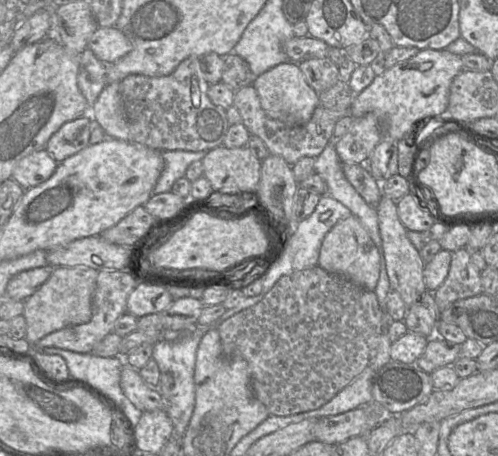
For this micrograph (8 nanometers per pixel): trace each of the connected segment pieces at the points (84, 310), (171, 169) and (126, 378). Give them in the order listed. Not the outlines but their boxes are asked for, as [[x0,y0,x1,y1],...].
[[24,267,98,345],[152,150,208,195],[120,361,165,412]]

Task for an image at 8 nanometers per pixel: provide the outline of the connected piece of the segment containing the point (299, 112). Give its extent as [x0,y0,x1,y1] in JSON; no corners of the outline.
[253,61,320,126]

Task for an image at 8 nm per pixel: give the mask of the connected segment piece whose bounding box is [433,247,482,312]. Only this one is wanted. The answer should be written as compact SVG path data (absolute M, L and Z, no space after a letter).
M464 247L451 253L447 277L433 292L439 312L457 300L482 293L481 271L472 262L471 252Z

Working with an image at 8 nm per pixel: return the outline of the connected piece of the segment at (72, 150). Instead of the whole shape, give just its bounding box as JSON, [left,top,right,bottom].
[45,115,91,163]

